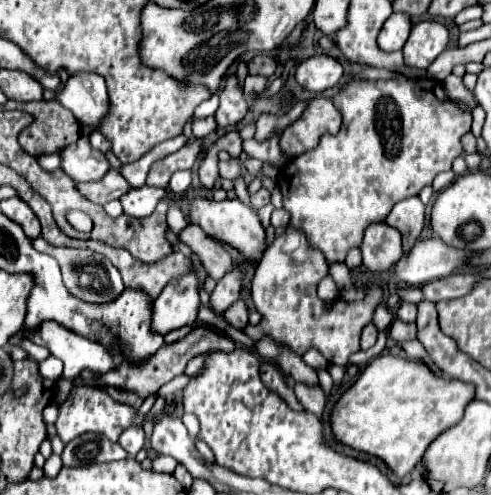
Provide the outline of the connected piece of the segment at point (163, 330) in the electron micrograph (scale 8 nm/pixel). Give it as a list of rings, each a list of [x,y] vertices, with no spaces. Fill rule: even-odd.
[[[196,272],[182,276],[168,284],[154,302],[154,334],[168,334],[170,330],[192,326],[197,320],[201,304]]]

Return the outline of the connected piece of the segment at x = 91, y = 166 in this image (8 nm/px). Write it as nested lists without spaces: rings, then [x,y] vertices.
[[[86,134],[76,144],[62,150],[60,156],[62,156],[64,172],[72,176],[76,182],[102,180],[104,174],[110,170],[106,154],[100,150],[94,150]]]

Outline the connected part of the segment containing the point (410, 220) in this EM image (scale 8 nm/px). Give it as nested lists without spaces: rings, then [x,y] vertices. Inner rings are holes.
[[[412,196],[412,198],[406,198],[406,200],[400,200],[392,212],[388,214],[386,222],[394,228],[400,230],[402,234],[402,242],[404,242],[404,254],[408,250],[412,250],[412,246],[418,242],[420,238],[420,232],[424,228],[424,210],[426,206],[420,202],[418,196]]]

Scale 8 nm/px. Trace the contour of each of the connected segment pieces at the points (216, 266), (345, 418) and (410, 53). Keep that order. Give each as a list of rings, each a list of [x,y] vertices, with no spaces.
[[[190,224],[186,230],[182,230],[180,238],[190,246],[192,252],[202,258],[208,276],[214,280],[222,280],[232,270],[232,258],[226,248],[218,240],[206,236],[200,226]]]
[[[390,354],[378,356],[332,408],[332,436],[338,444],[380,458],[398,478],[404,478],[422,460],[430,442],[460,422],[472,398],[474,386],[436,376],[422,362]]]
[[[434,20],[418,22],[404,46],[404,64],[412,68],[428,68],[448,46],[448,30]]]

